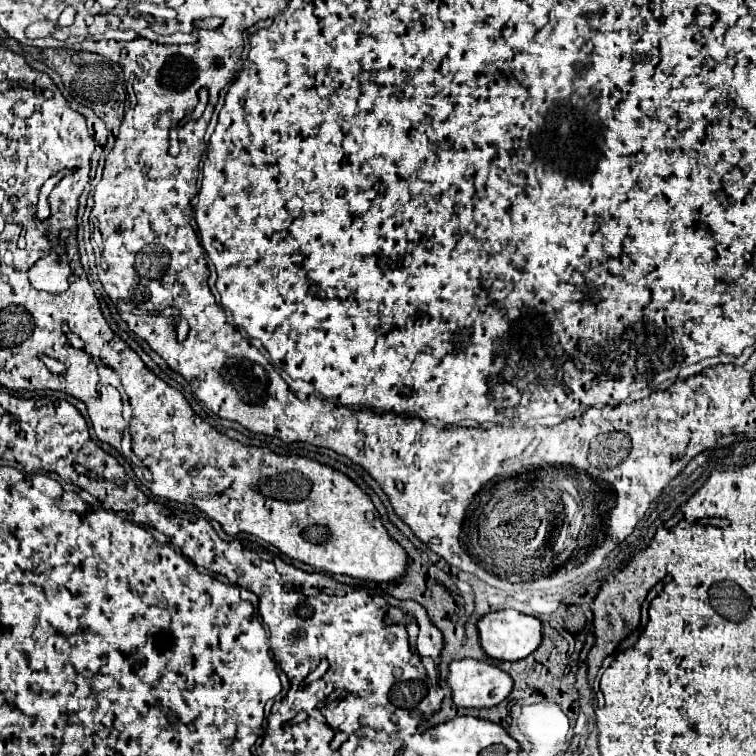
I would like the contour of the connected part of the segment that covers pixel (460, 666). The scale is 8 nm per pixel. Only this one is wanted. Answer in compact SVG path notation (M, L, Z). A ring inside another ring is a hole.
M457 660L449 664L447 684L453 690L453 702L465 708L491 708L501 704L513 680L501 668L481 660Z

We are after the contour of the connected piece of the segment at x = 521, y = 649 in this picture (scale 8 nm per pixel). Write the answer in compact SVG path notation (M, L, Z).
M499 610L483 616L477 624L479 636L481 636L481 646L487 656L497 658L497 660L521 660L533 654L543 640L541 634L541 620L529 614L521 614L517 610Z

